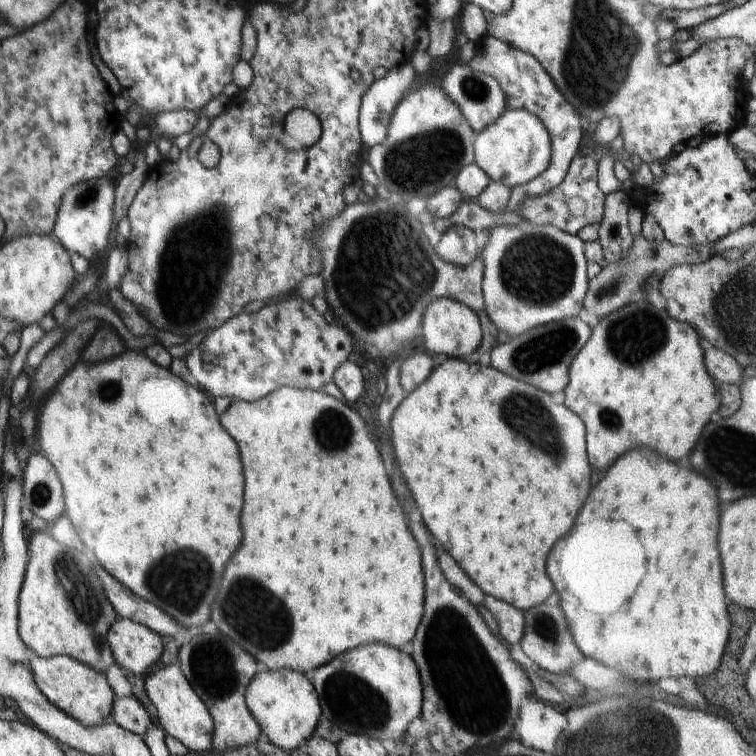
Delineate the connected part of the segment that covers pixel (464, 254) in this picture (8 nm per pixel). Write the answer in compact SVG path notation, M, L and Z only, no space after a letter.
M450 226L435 246L436 254L450 266L469 266L477 257L477 238L465 226Z

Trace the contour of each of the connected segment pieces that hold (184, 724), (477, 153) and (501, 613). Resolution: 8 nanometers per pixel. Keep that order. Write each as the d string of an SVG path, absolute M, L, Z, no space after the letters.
M165 666L156 672L149 672L145 680L145 689L155 720L161 723L167 734L180 740L189 752L196 755L206 755L206 752L213 753L214 722L212 722L212 716L178 666Z
M507 108L498 120L475 134L474 163L482 168L492 182L501 182L508 188L520 186L542 174L550 164L550 134L540 118L524 109Z
M488 595L484 596L484 606L494 616L499 627L499 634L506 644L521 644L524 624L526 624L522 611L514 608L511 604L506 604L506 602Z

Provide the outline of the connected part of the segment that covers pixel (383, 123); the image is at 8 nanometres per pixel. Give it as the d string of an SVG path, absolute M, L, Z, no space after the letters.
M412 62L393 66L389 68L384 78L375 80L362 96L359 114L360 132L368 149L386 140L394 108L410 91L414 78L416 70Z

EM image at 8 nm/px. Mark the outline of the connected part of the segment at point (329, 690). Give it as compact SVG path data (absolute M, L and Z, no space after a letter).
M380 642L357 645L354 650L334 657L312 672L310 679L316 689L321 714L336 724L343 734L366 734L374 740L400 740L408 725L421 716L422 679L412 660L400 648L382 646Z

